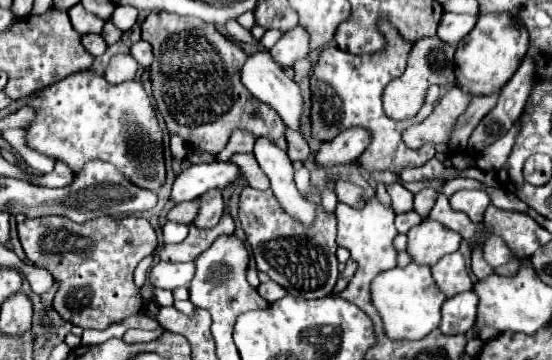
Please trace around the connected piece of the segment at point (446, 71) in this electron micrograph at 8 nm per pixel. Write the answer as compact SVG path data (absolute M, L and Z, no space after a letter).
M422 38L414 44L414 50L408 56L408 68L406 72L392 80L386 90L384 90L384 112L388 118L392 120L406 120L406 118L414 118L420 110L420 106L424 104L428 86L432 84L456 84L456 76L454 76L454 54L456 48L452 44L442 42L440 38Z

